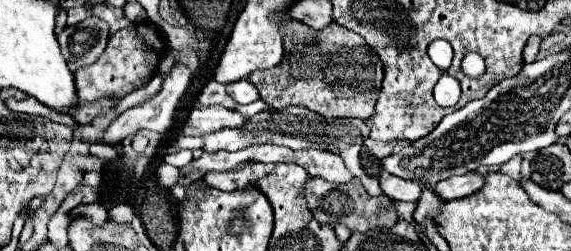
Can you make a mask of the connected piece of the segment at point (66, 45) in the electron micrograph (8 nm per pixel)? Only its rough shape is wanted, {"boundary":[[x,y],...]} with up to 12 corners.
{"boundary":[[88,17],[64,27],[58,43],[70,71],[106,49],[108,23]]}

